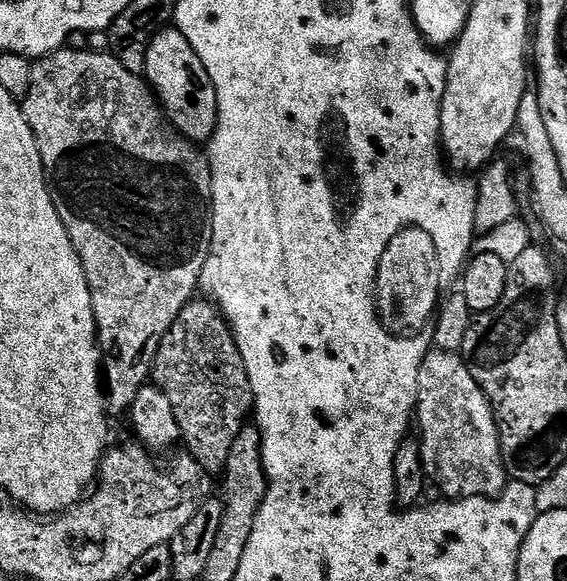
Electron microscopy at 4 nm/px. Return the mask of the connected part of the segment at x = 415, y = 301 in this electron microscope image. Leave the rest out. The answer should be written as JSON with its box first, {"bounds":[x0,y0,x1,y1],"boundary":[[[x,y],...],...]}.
{"bounds":[374,229,444,337],"boundary":[[[402,229],[388,243],[384,255],[378,264],[378,282],[374,285],[374,296],[378,307],[378,319],[382,326],[395,337],[409,337],[423,332],[422,328],[431,324],[440,304],[438,292],[442,289],[444,271],[440,267],[440,259],[436,255],[436,243],[432,243],[432,235],[423,229]]]}

